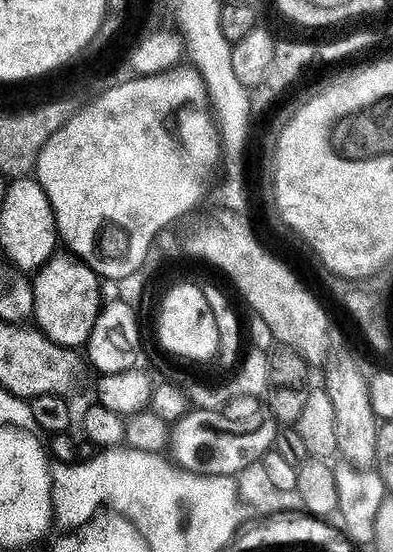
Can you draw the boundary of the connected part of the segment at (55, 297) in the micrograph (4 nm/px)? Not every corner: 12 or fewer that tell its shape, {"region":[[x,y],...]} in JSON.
{"region":[[78,255],[33,280],[35,324],[56,344],[88,345],[103,280]]}

